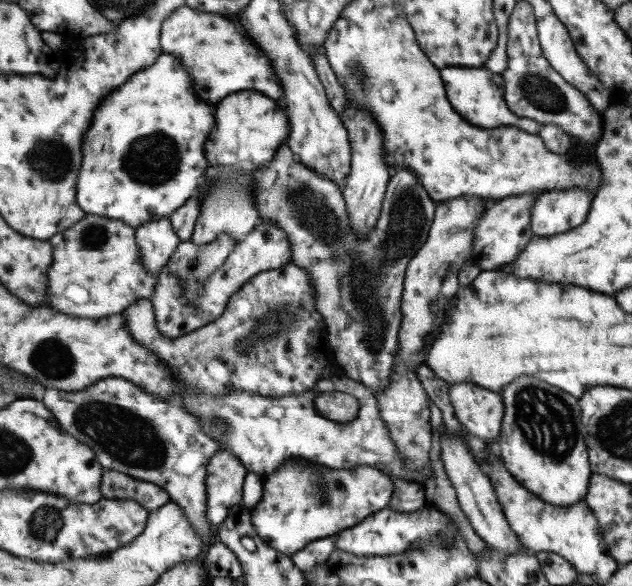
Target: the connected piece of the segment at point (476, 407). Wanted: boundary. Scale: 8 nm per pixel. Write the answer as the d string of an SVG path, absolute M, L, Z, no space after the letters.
M470 382L449 385L450 403L465 432L477 436L484 444L496 442L504 413L499 393Z

